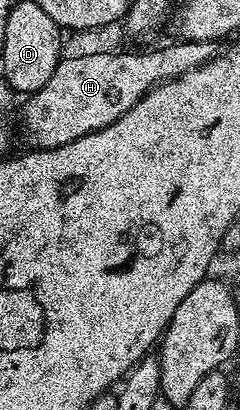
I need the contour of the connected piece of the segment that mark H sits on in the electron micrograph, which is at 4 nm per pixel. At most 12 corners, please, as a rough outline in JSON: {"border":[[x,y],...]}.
{"border":[[218,42],[63,57],[21,107],[51,150],[120,120]]}

